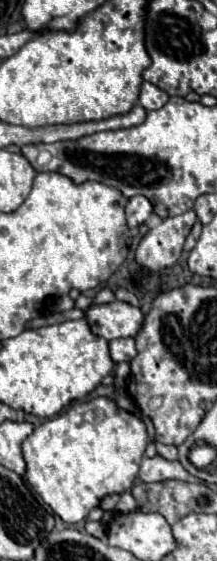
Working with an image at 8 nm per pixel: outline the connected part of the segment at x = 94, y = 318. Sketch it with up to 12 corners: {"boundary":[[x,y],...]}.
{"boundary":[[123,301],[91,305],[85,321],[103,339],[135,337],[143,311]]}

